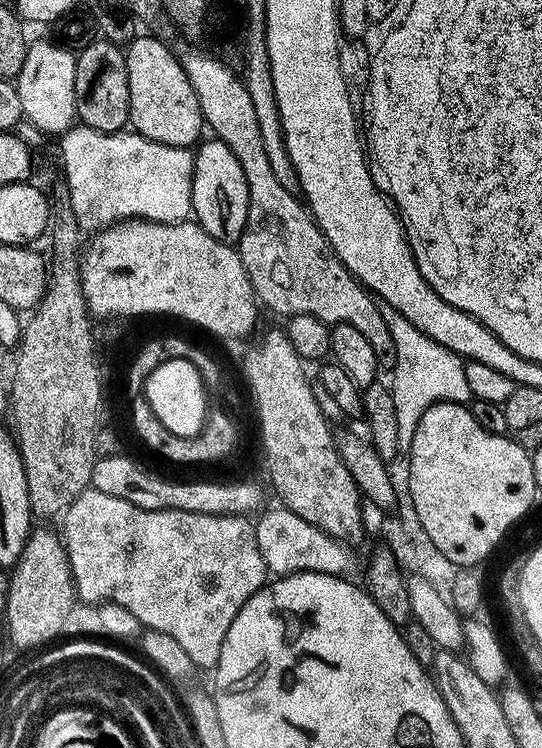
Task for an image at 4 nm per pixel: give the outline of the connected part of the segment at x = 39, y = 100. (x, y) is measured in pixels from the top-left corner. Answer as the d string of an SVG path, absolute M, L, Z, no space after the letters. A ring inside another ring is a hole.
M48 40L29 43L28 57L16 75L15 85L21 99L23 119L29 120L49 137L60 138L77 123L76 56L67 47Z

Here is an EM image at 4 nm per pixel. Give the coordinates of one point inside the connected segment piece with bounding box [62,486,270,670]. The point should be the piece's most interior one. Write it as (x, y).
(186, 574)

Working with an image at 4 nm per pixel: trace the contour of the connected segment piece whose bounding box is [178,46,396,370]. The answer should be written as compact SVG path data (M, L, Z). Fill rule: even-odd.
M196 46L185 49L184 53L179 53L178 59L186 78L190 78L190 86L194 86L204 123L233 151L246 177L248 213L238 241L238 251L257 301L272 312L281 312L284 318L310 314L314 318L322 318L322 322L330 326L354 326L354 330L359 330L366 342L374 346L381 369L390 370L396 364L394 338L390 338L390 330L378 310L373 293L350 275L344 263L333 254L312 213L276 179L262 147L254 102L243 79L237 73L235 75L221 57Z

